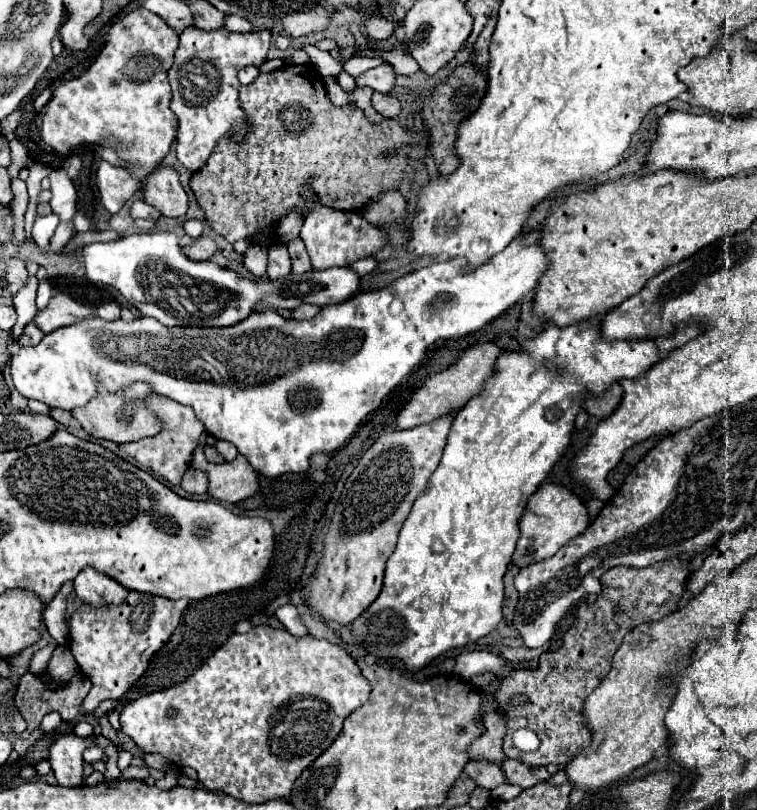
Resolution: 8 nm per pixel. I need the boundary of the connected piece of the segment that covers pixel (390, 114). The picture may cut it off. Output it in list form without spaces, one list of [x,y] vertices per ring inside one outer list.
[[[375,92],[373,94],[373,108],[385,118],[397,118],[401,112],[401,102],[391,94]]]

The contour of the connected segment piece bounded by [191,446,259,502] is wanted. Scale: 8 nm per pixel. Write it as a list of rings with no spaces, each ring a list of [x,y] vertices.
[[[203,446],[193,452],[191,466],[203,470],[209,480],[207,494],[219,502],[239,502],[257,492],[257,474],[241,454],[233,462],[211,464],[205,460]]]

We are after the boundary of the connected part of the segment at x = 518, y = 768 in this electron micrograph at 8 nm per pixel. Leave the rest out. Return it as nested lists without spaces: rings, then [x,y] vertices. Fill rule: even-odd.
[[[505,760],[503,762],[503,774],[505,774],[507,784],[515,784],[521,788],[535,786],[539,782],[547,781],[551,776],[546,767],[529,768],[529,766],[521,764],[519,760]]]

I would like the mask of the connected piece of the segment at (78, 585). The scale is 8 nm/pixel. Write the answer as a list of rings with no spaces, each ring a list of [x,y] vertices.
[[[83,568],[75,578],[75,592],[81,600],[91,606],[101,604],[119,604],[127,596],[127,588],[109,578],[107,574],[99,574],[95,568]]]

